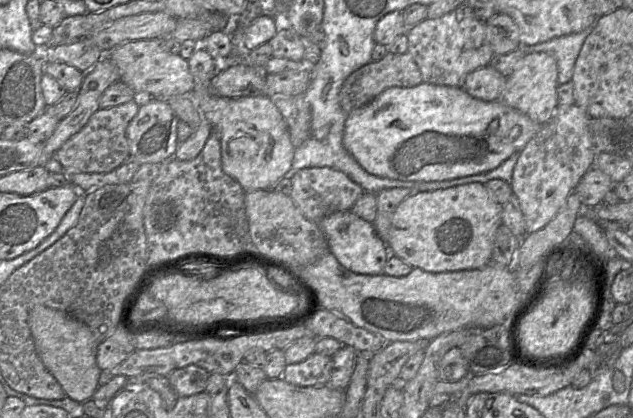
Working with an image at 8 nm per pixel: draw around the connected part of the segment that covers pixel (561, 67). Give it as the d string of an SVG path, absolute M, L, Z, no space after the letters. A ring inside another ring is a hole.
M592 27L549 41L530 46L521 46L523 53L545 52L552 55L557 62L558 84L567 83L572 79L574 65L586 37L592 31Z

